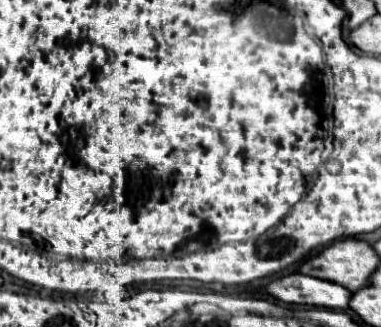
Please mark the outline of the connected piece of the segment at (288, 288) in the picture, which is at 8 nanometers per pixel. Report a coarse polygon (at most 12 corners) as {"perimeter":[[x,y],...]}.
{"perimeter":[[302,273],[272,281],[284,303],[348,309],[352,291]]}

